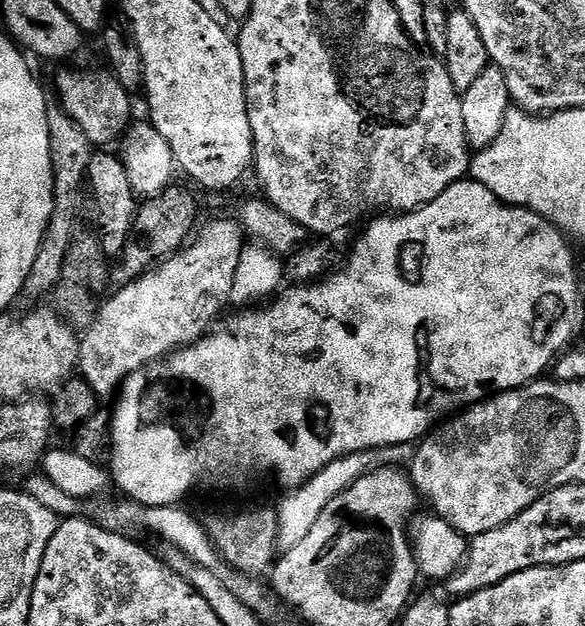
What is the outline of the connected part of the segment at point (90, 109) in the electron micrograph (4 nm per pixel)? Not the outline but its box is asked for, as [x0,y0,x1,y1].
[54,70,132,149]

